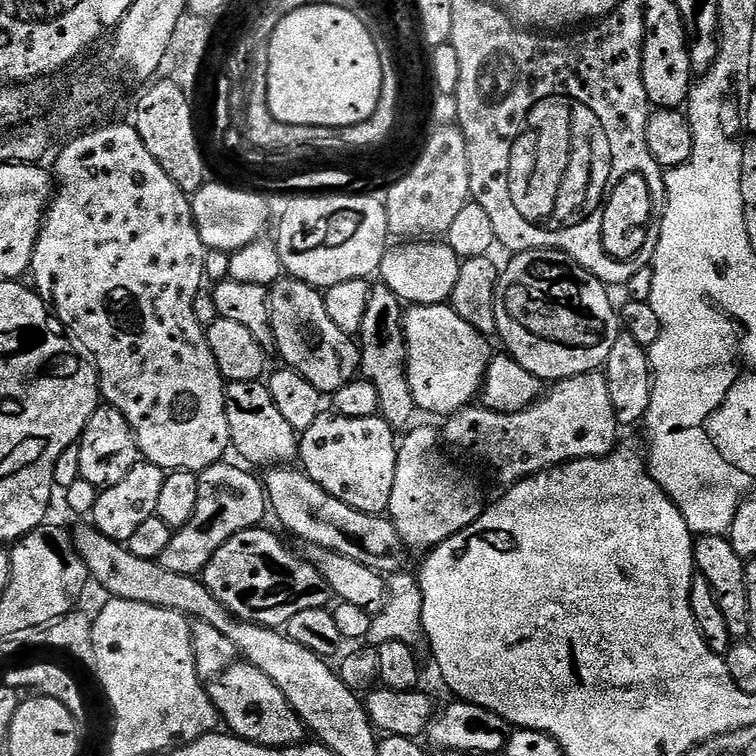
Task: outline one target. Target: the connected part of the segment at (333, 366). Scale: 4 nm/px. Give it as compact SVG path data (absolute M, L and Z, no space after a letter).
M281 278L272 285L268 293L268 313L272 319L272 339L275 351L280 351L283 363L292 371L297 372L310 386L314 386L322 394L334 394L358 372L358 348L353 337L347 336L326 314L323 295L306 282Z

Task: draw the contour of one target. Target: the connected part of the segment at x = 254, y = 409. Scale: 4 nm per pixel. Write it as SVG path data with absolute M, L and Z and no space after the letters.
M260 380L231 382L224 389L226 422L230 426L231 447L249 465L288 466L298 456L298 433L278 414L278 406L270 398L267 383Z

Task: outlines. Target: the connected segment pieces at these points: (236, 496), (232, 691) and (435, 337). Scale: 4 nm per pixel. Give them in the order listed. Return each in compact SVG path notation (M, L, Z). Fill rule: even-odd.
M228 463L211 464L205 472L199 473L198 506L194 506L190 522L173 531L170 546L162 550L158 561L161 568L176 575L199 577L210 558L214 558L214 554L234 538L234 534L265 523L264 515L269 515L270 505L261 477L251 476L247 467L235 468Z
M245 662L231 664L217 680L207 685L208 696L216 707L219 719L228 723L231 735L261 744L263 748L291 748L303 744L306 729L298 714L291 708L286 695L254 665Z
M447 303L409 307L404 314L404 343L408 389L421 413L433 412L434 415L440 416L439 418L447 418L452 413L461 412L463 408L469 407L475 401L472 399L481 395L490 359L489 341Z

